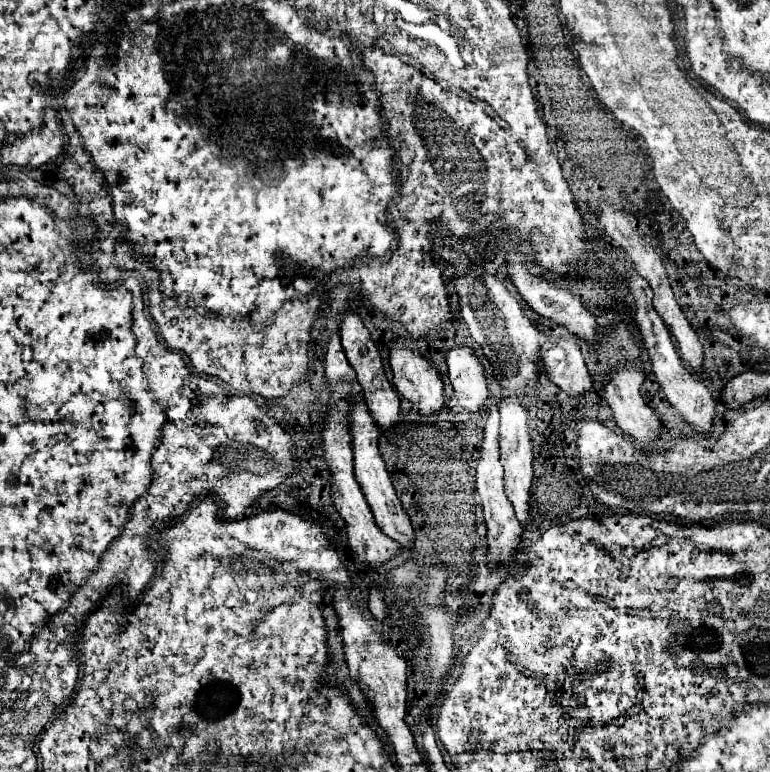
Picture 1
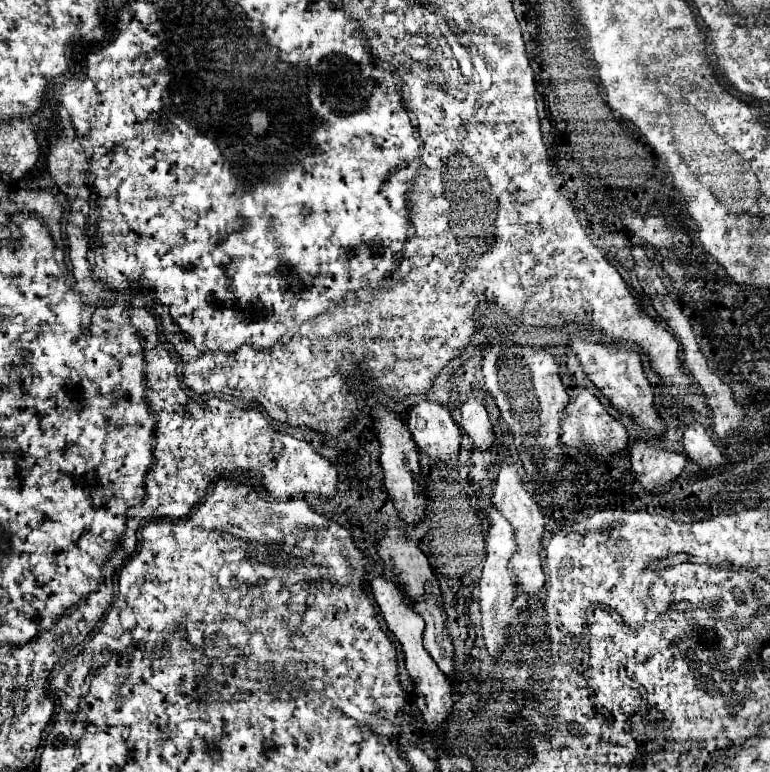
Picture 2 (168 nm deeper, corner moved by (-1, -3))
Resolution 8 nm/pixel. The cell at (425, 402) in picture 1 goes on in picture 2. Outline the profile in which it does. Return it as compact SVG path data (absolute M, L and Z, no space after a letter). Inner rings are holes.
M434 400L414 404L408 412L408 428L416 446L422 448L432 460L448 464L456 462L462 434L444 404Z

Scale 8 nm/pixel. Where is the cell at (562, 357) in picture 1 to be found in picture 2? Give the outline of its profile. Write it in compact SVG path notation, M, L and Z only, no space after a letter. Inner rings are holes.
M574 386L574 388L576 388L576 396L568 402L566 418L562 418L560 422L562 424L560 440L566 446L580 448L582 452L596 454L598 458L622 452L628 444L628 430L606 412L606 408L600 404L600 400L594 394L588 392L588 388L582 388L582 386Z

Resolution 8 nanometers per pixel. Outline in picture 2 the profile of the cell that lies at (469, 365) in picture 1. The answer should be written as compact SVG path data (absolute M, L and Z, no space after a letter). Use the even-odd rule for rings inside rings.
M466 398L466 402L462 404L462 420L460 426L466 434L472 436L474 444L478 450L488 450L490 446L494 446L494 432L492 432L492 424L488 420L486 408L478 398Z

